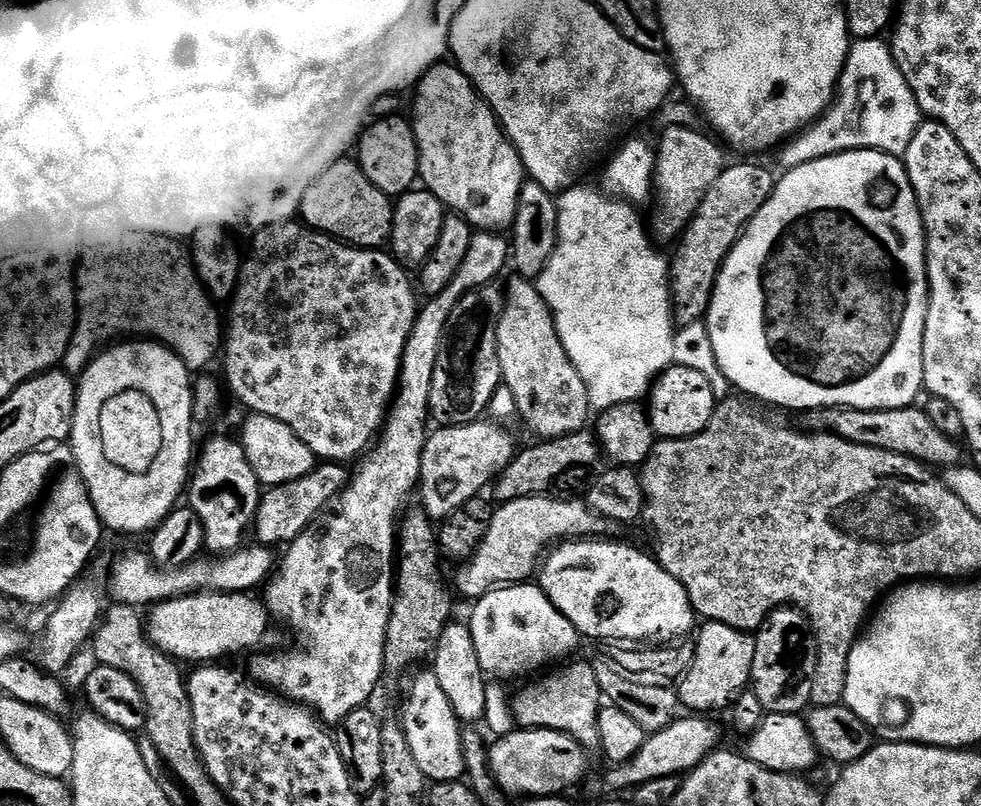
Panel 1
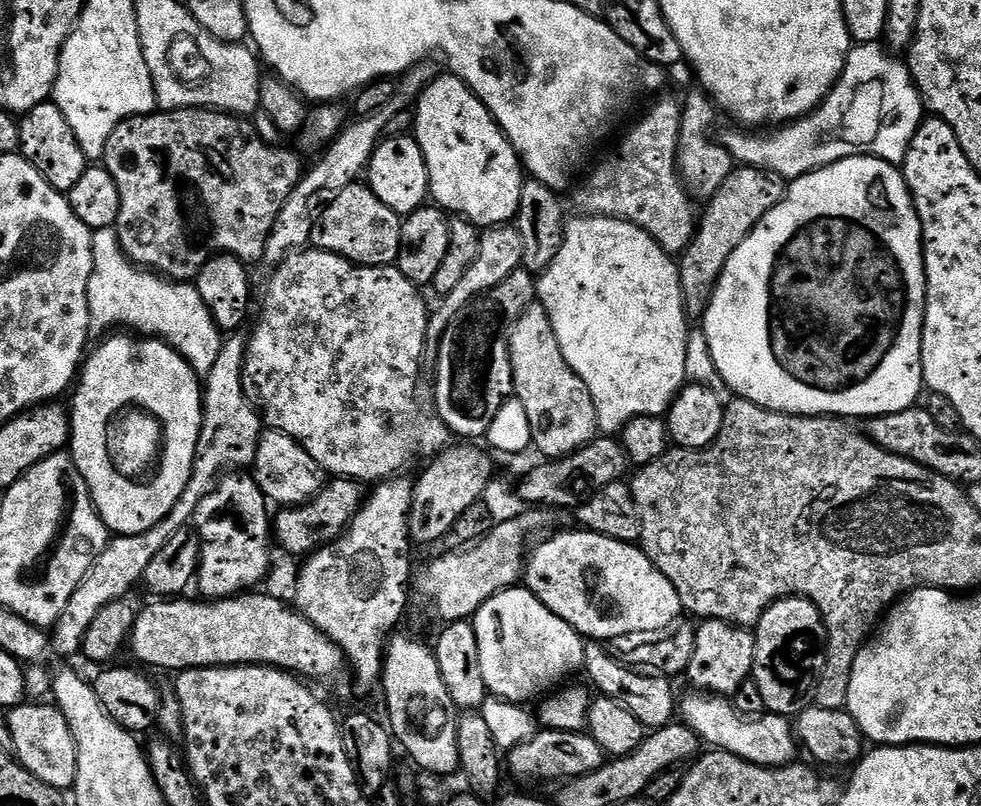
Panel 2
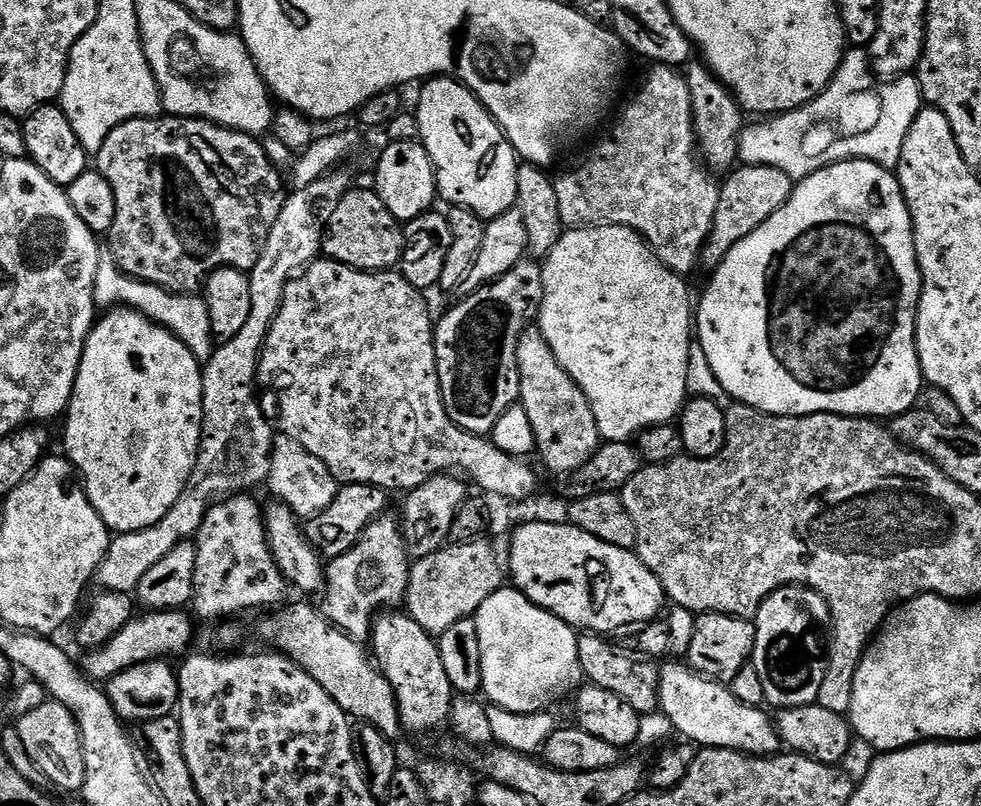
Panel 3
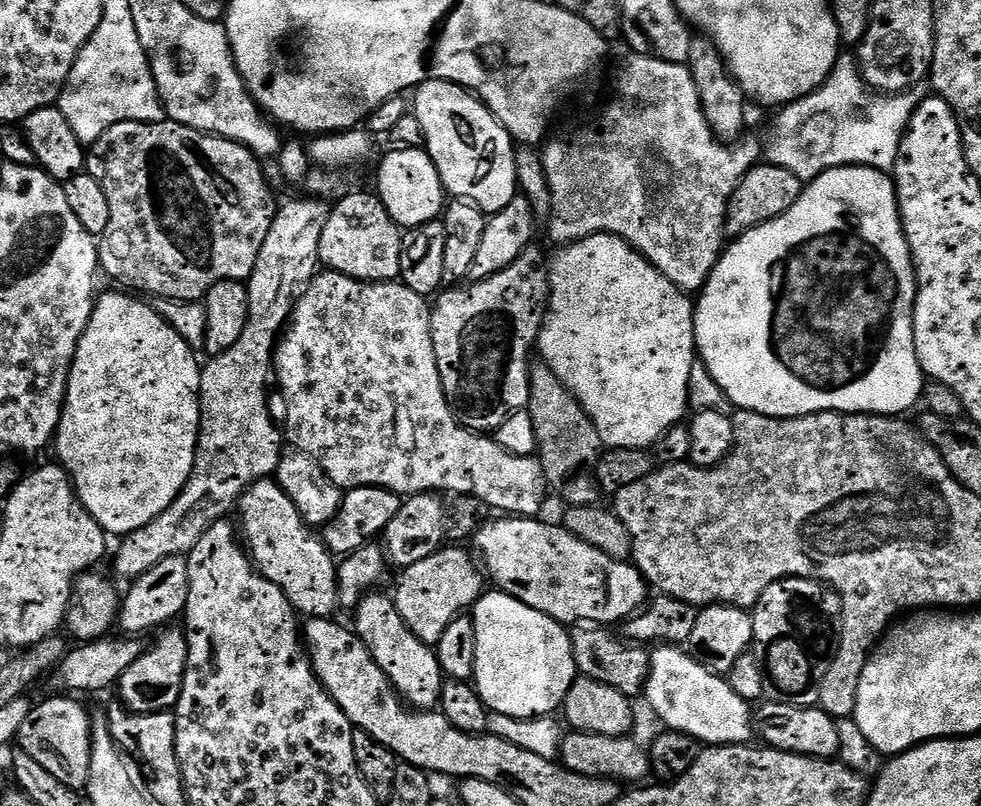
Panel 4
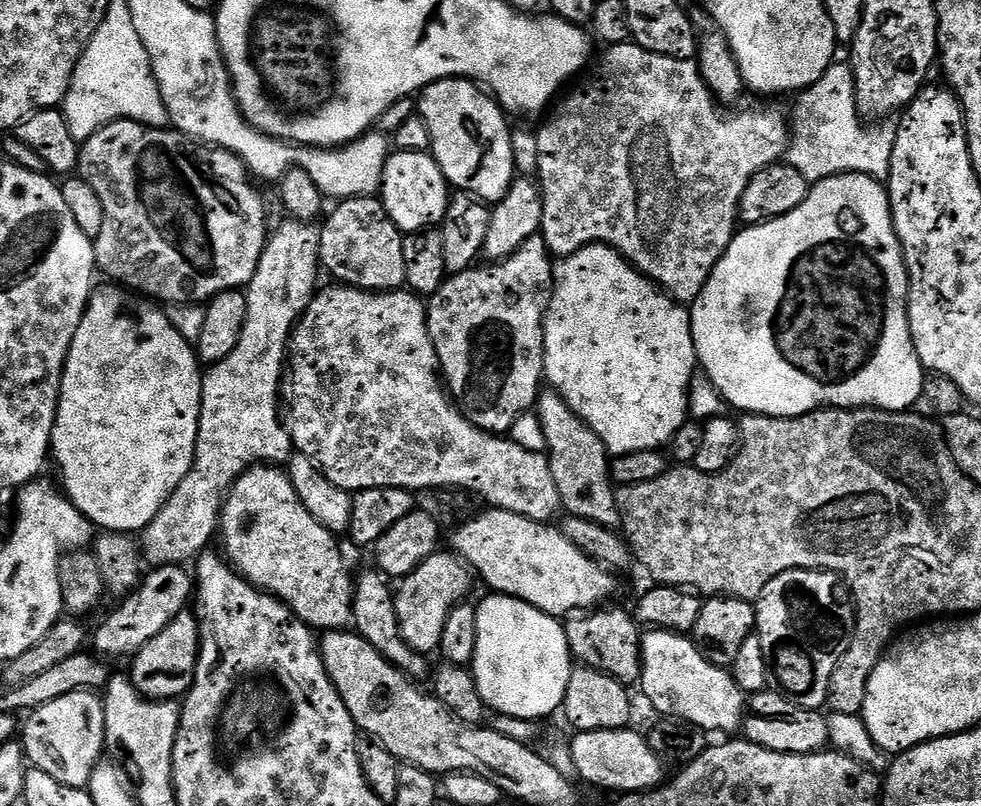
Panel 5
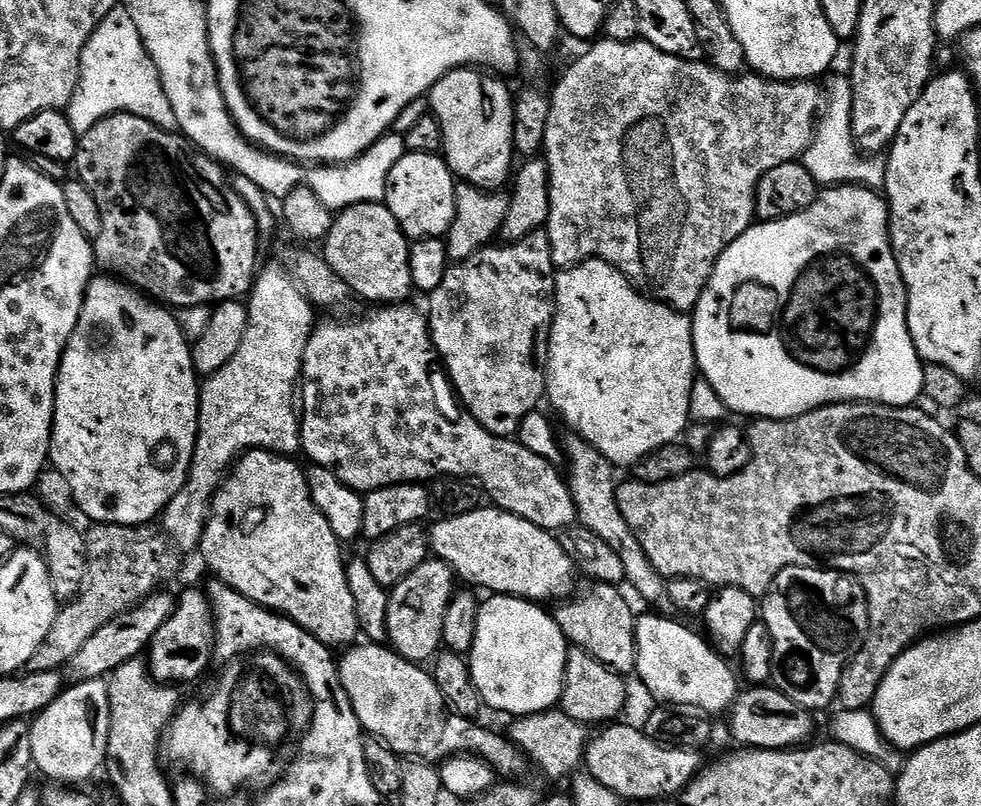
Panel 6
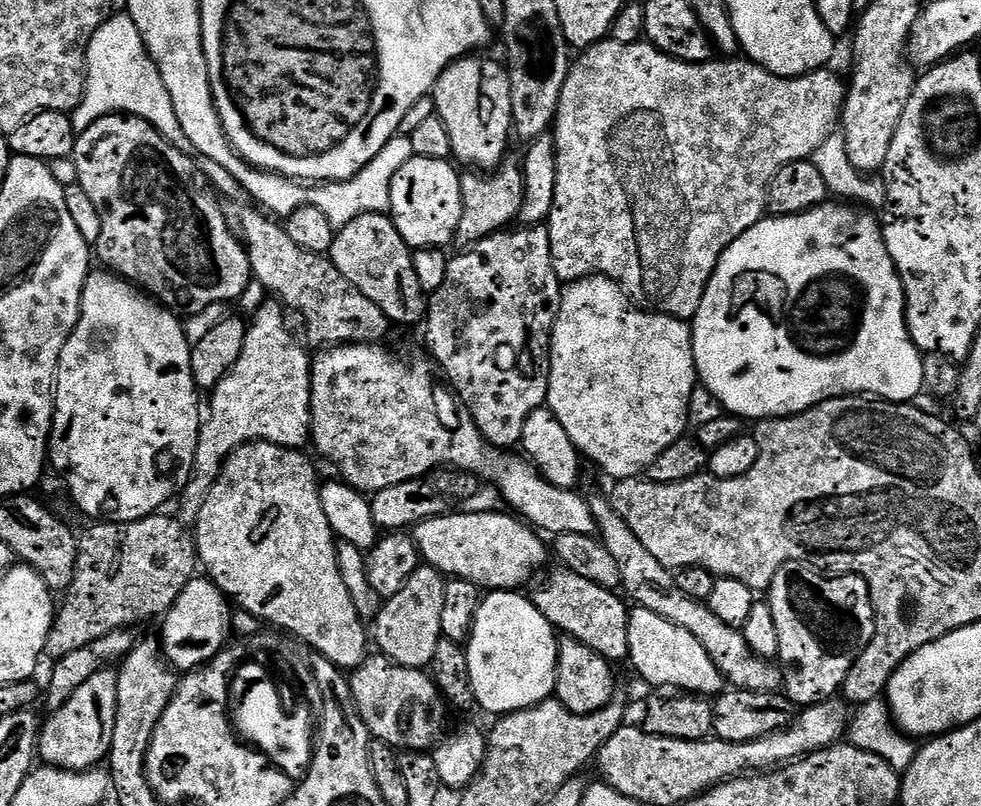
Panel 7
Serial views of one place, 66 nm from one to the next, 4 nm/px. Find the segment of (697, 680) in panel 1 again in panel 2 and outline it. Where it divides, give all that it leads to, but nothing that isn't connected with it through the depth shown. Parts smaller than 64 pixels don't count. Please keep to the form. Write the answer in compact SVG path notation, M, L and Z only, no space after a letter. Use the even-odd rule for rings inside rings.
M704 620L695 625L690 643L692 657L688 663L686 679L696 687L693 689L704 694L732 698L751 677L756 637L749 629L738 624L728 624L725 620Z

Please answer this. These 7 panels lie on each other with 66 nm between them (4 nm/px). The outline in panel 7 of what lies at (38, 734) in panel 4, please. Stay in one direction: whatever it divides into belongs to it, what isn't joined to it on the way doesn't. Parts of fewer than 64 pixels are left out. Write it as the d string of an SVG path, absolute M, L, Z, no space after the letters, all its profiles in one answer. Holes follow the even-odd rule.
M101 670L96 672L62 706L58 711L51 713L43 721L38 741L38 756L49 768L64 768L68 772L87 772L103 765L108 758L110 738L114 738L114 718L118 710L118 686L116 685L116 672Z

